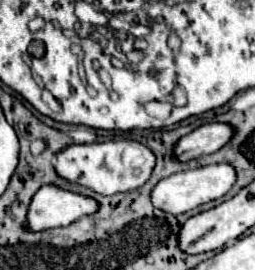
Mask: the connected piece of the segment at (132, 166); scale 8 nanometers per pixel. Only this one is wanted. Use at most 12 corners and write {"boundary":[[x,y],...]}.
{"boundary":[[136,140],[74,144],[56,172],[98,194],[136,190],[156,166]]}

